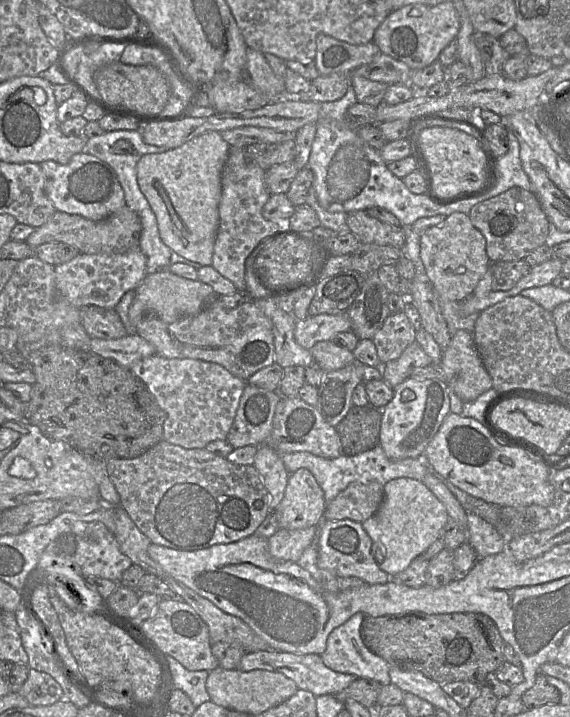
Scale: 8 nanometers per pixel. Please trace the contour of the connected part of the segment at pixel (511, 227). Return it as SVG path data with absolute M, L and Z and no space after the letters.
M511 187L497 196L474 205L469 213L472 224L482 233L491 262L524 259L535 248L545 244L549 223L535 199L536 195L520 187Z

